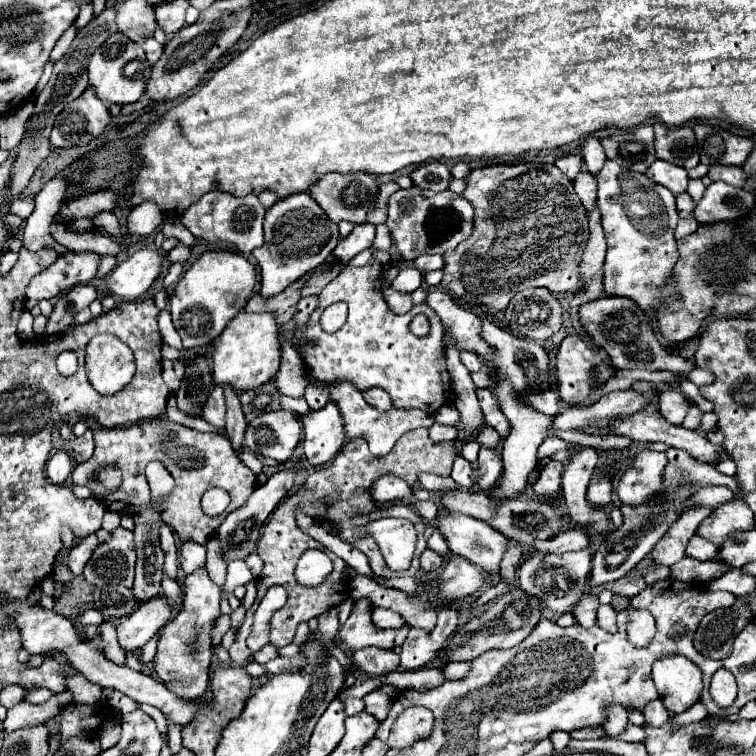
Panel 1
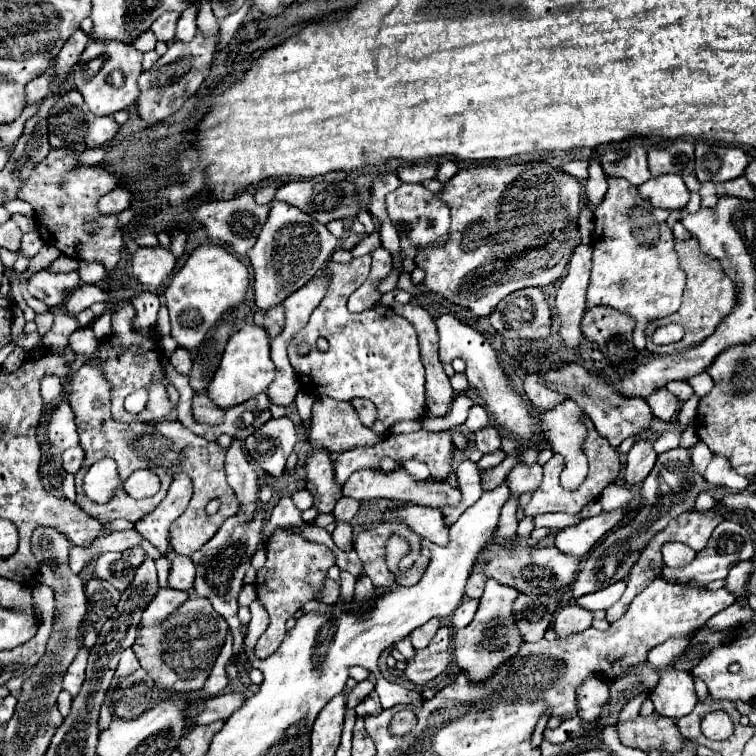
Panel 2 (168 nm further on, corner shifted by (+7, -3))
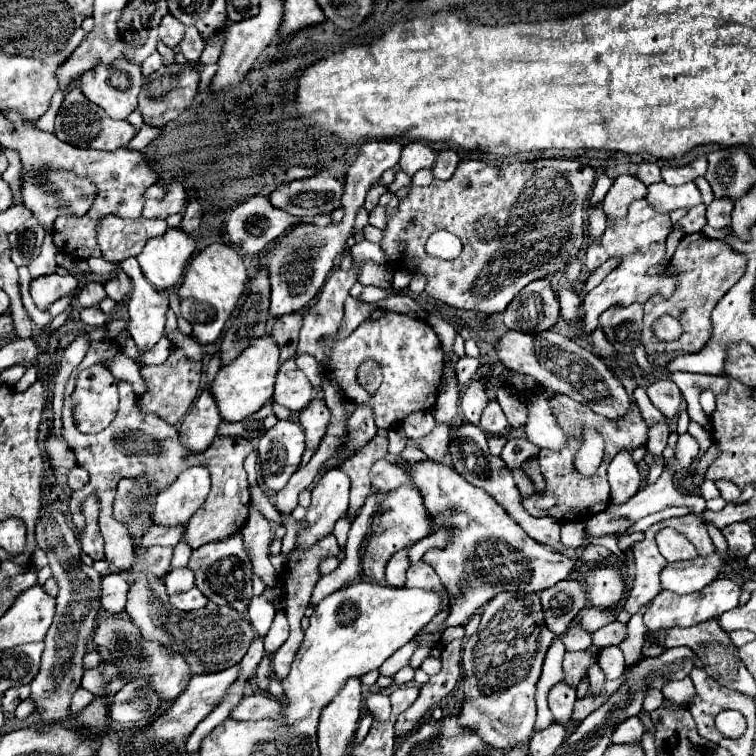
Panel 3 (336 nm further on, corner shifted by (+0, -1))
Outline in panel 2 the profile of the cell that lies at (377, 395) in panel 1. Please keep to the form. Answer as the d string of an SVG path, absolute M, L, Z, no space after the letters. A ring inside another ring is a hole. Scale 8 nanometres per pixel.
M352 399L352 407L356 407L358 415L360 415L360 421L364 425L372 425L376 421L376 415L378 415L378 409L376 405L370 401L370 399Z

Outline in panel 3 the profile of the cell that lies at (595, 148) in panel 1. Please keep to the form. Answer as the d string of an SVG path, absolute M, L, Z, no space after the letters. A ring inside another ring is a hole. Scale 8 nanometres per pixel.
M601 207L591 209L591 213L589 213L589 239L599 241L601 235L605 233L605 229L607 229L607 219L605 219L603 209Z

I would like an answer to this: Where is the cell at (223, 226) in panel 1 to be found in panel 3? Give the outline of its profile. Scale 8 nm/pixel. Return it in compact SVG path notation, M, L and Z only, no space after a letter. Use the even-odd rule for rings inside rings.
M251 197L231 211L227 233L237 247L255 255L281 237L293 221L295 217L275 209L267 197Z

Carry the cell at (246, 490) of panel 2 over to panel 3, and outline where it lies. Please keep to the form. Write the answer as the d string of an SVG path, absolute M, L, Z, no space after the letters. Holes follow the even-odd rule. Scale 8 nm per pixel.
M253 503L249 505L249 519L247 525L241 531L243 539L245 539L245 553L249 555L251 563L253 563L253 573L257 577L261 577L261 581L273 589L277 585L279 573L275 571L275 567L269 561L269 545L273 541L271 535L271 525L269 521L253 507Z

